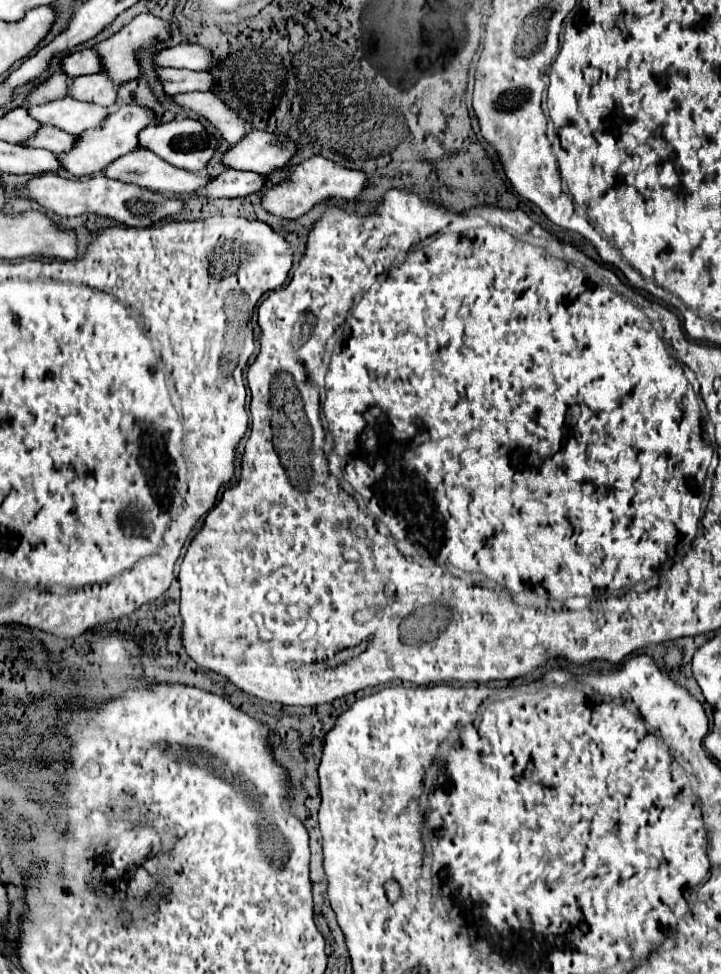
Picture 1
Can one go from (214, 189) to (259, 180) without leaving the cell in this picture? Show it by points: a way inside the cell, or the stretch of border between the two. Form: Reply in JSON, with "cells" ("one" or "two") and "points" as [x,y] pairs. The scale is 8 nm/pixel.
{"cells":"one","points":[[255,185]]}

